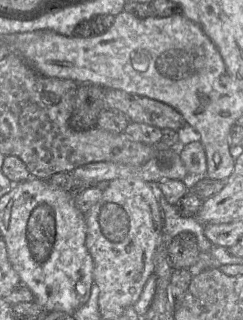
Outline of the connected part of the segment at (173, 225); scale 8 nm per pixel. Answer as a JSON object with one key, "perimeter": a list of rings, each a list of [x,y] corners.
{"perimeter":[[[158,183],[149,184],[163,211],[163,236],[166,238],[167,248],[170,240],[177,234],[181,232],[190,232],[196,236],[198,247],[201,252],[212,252],[214,245],[205,236],[204,224],[196,217],[182,217],[178,213],[177,208],[166,200]]]}

